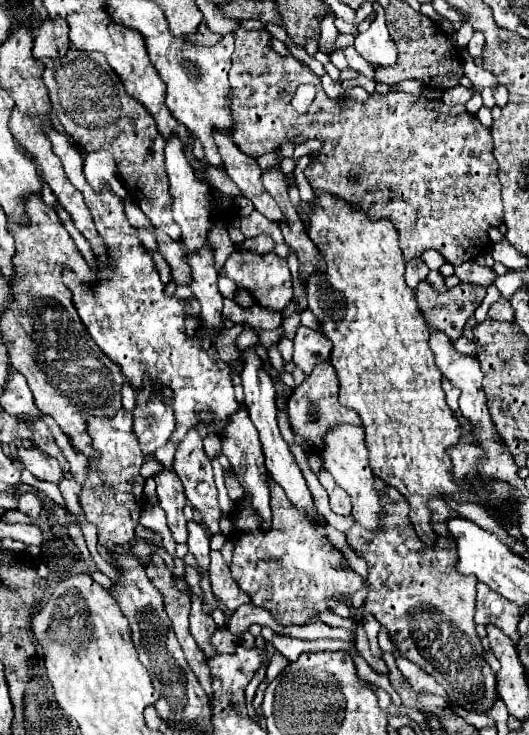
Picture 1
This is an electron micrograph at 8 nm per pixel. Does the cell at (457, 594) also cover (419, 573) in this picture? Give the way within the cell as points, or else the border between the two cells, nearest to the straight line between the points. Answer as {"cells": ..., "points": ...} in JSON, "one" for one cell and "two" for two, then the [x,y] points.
{"cells":"one","points":[[441,576]]}

